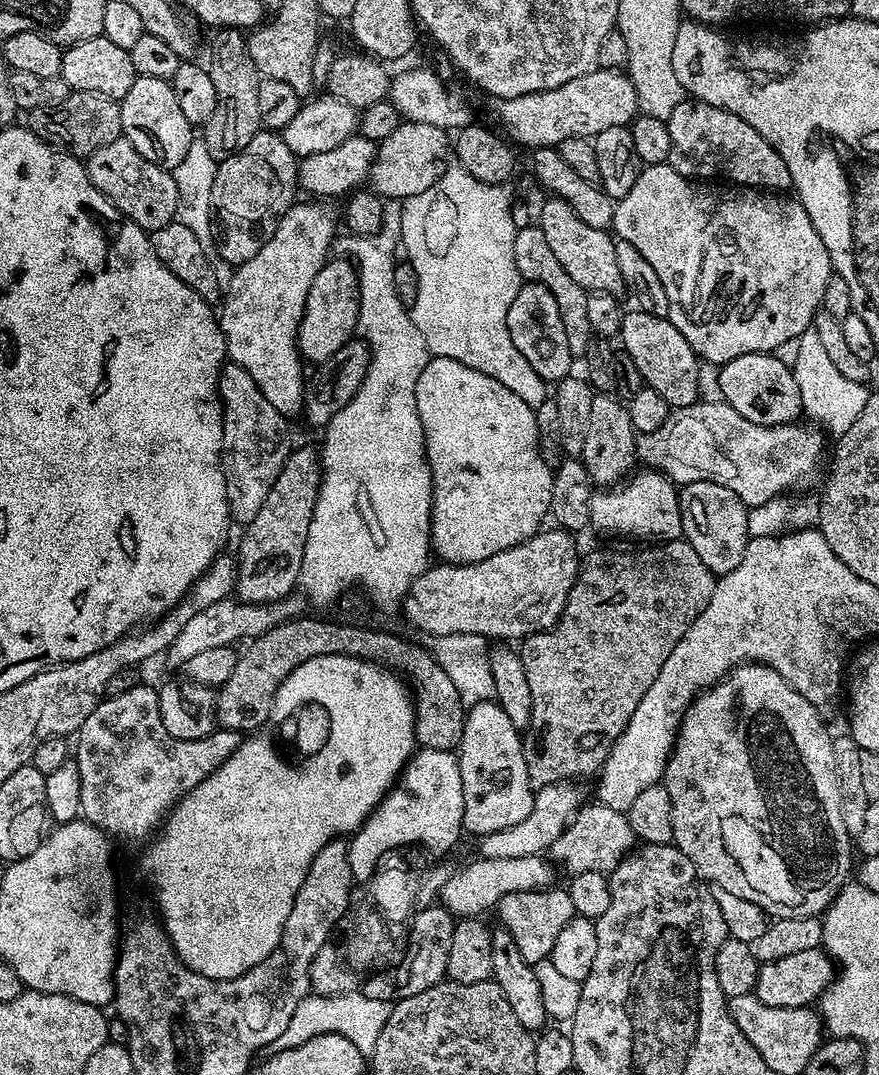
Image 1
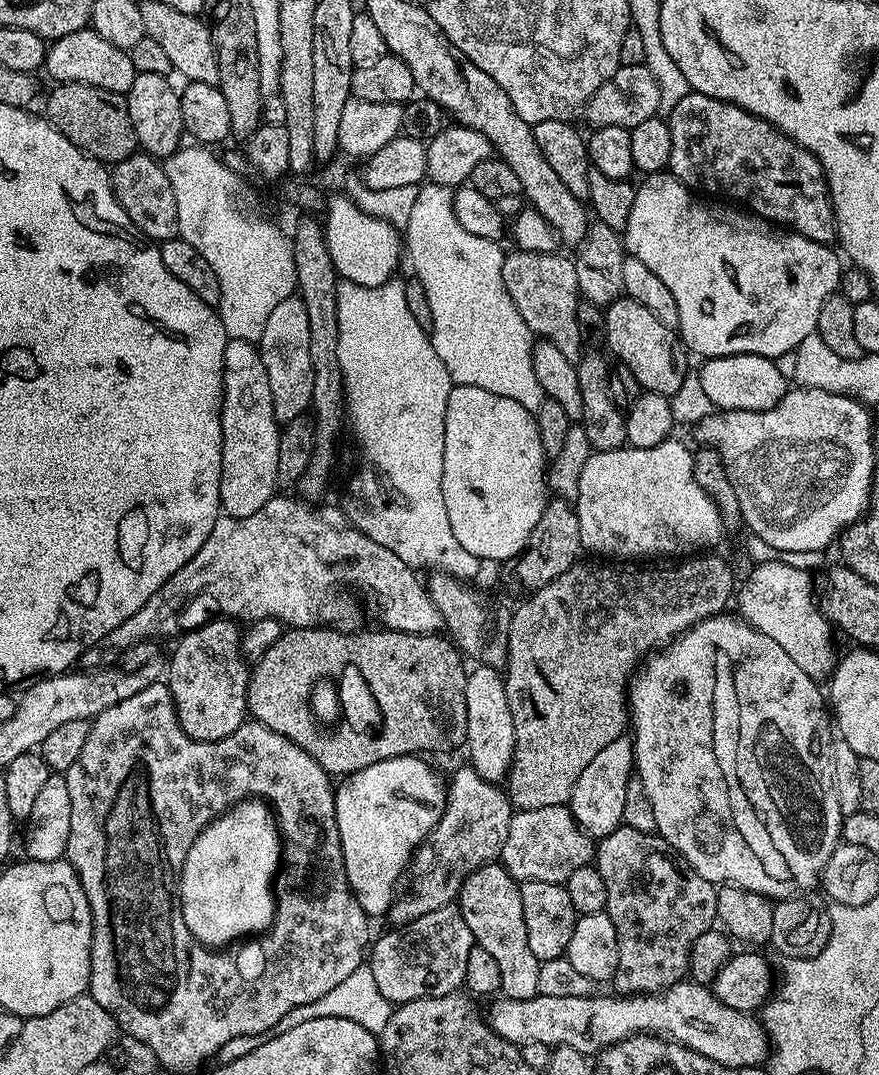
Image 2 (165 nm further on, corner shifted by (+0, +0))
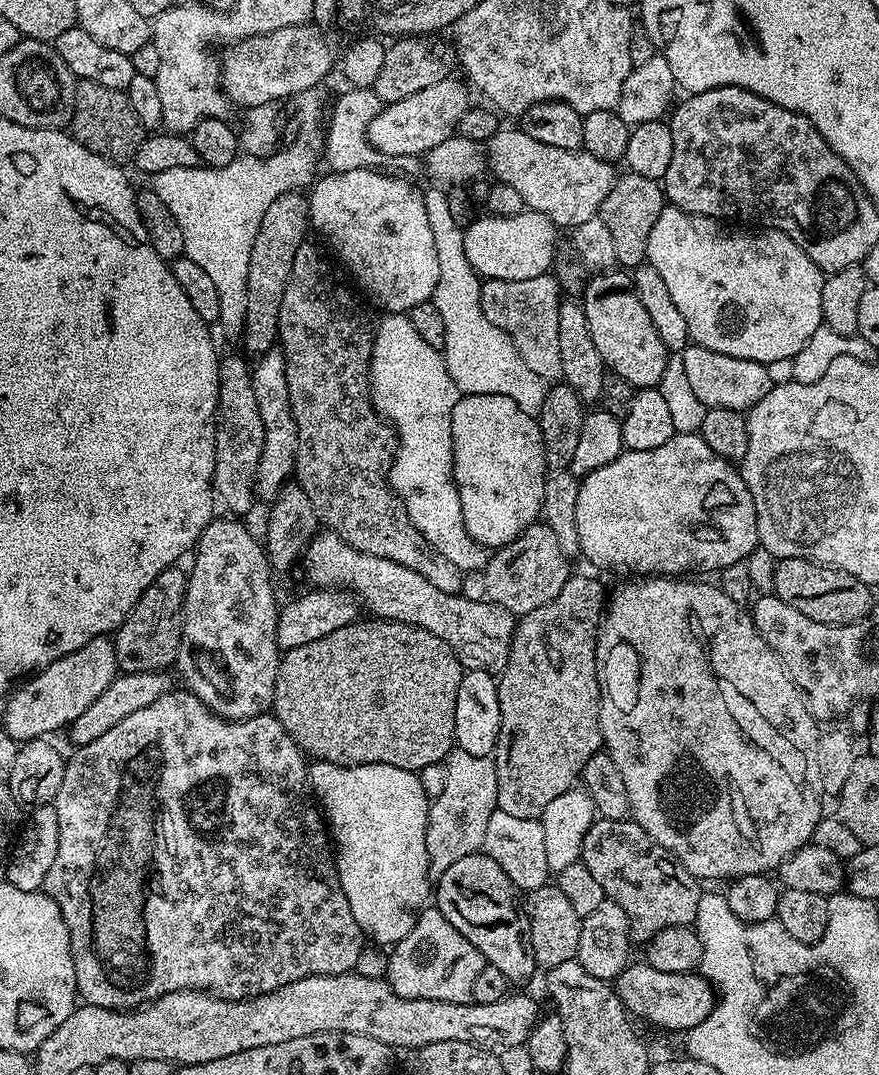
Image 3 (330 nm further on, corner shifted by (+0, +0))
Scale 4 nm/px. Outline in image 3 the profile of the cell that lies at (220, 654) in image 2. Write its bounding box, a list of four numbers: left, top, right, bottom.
[174,518,282,720]

